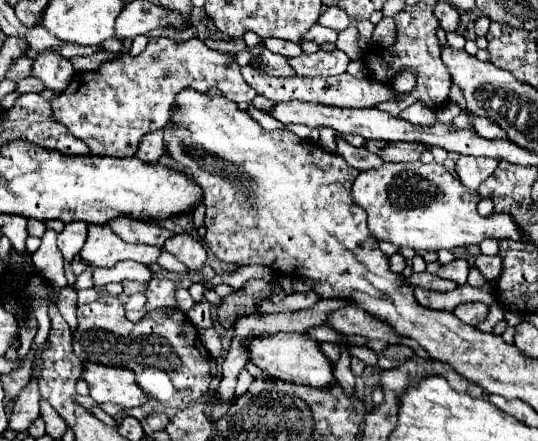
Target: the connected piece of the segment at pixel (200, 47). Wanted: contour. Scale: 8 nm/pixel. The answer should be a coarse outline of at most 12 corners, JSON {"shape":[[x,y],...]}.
{"shape":[[151,37],[79,71],[53,119],[91,155],[133,157],[183,87],[235,103],[237,55]]}

